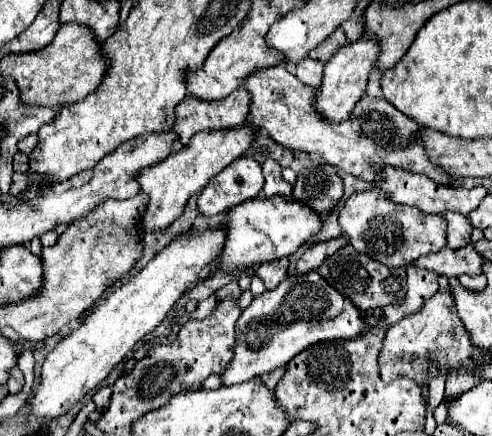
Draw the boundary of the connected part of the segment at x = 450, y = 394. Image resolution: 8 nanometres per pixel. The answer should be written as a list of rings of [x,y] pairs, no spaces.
[[[454,372],[448,380],[446,380],[446,402],[448,400],[454,400],[458,398],[460,394],[468,392],[470,388],[476,386],[476,378],[474,376],[468,376],[466,372]]]

